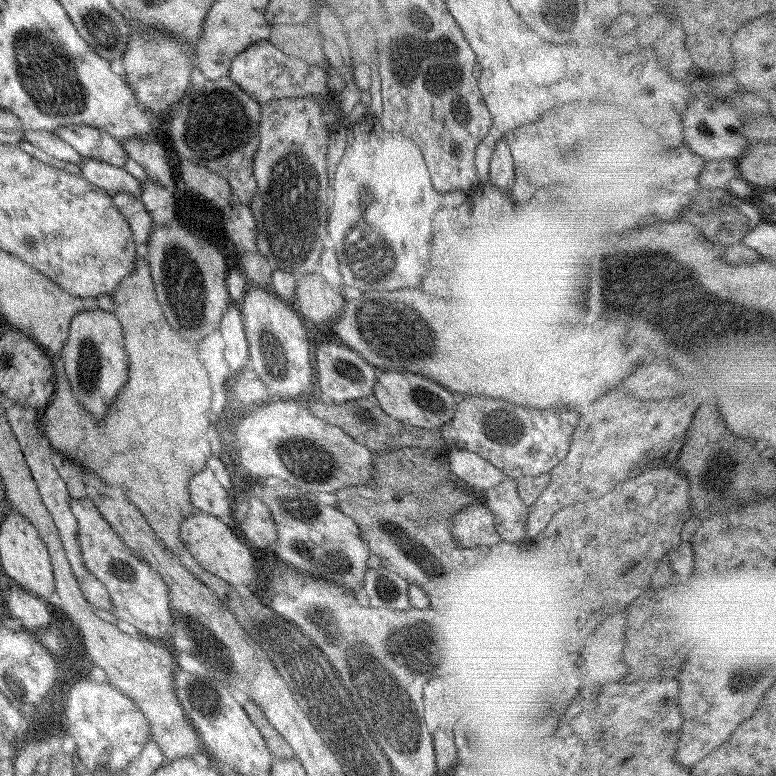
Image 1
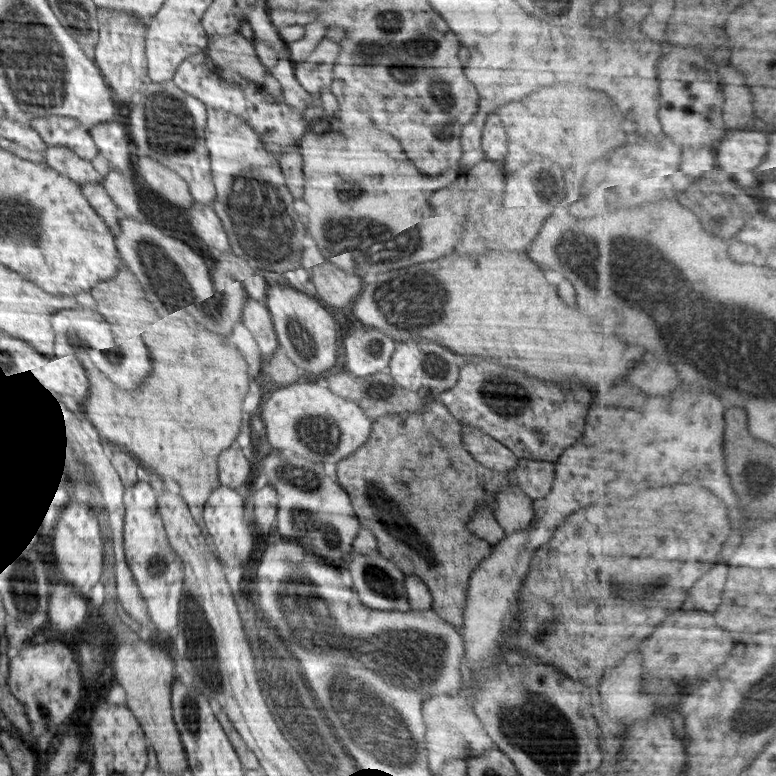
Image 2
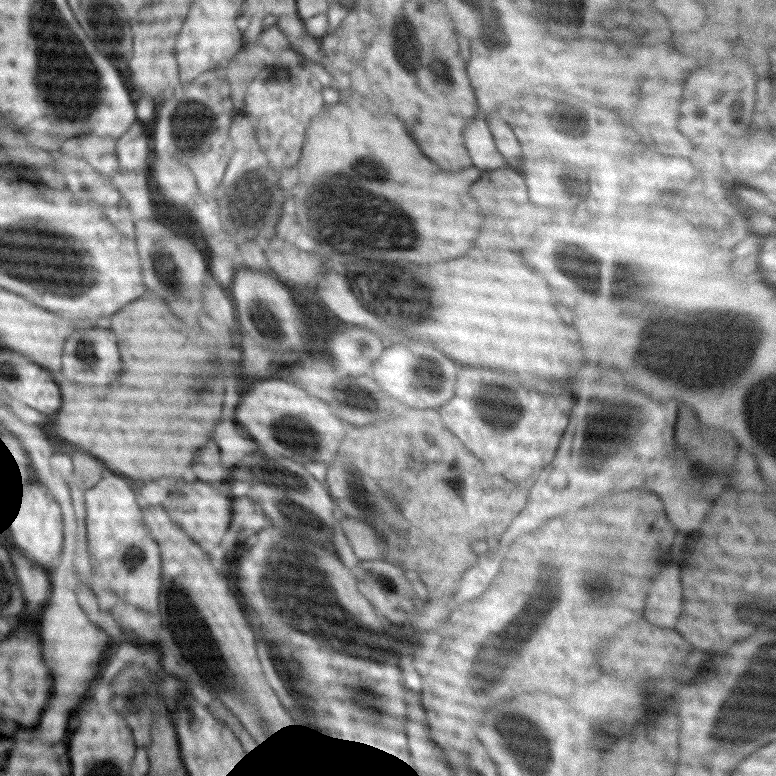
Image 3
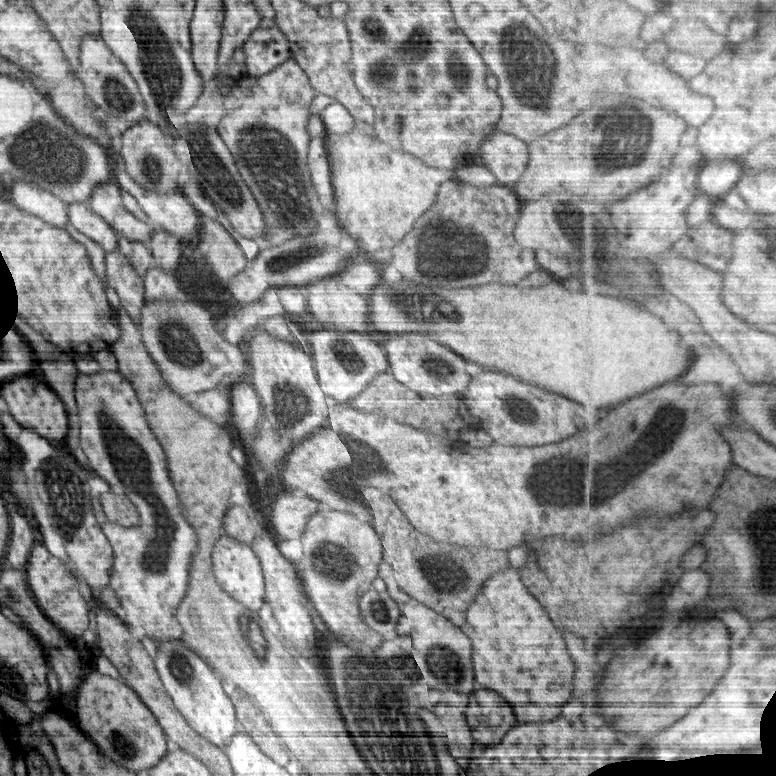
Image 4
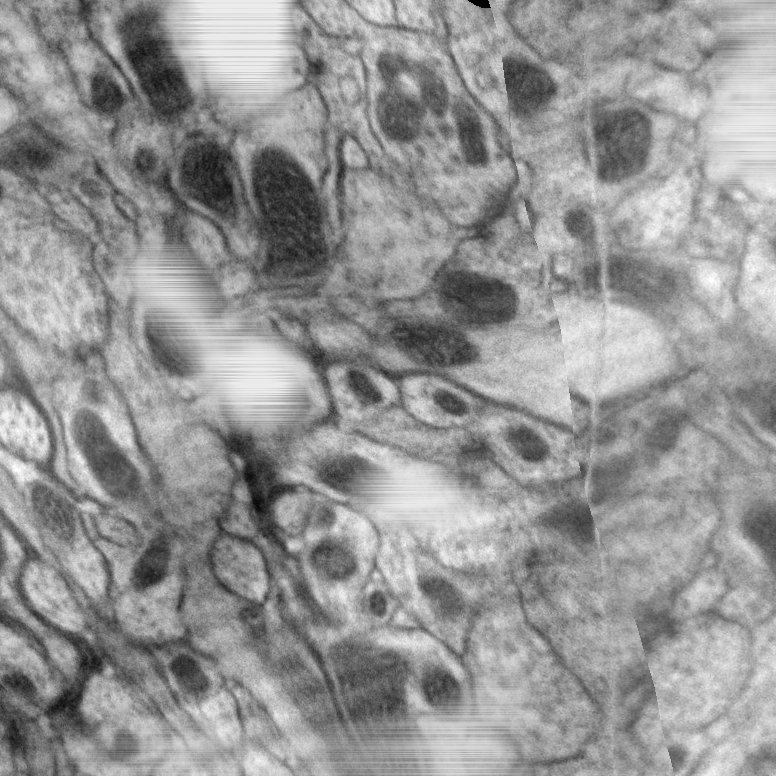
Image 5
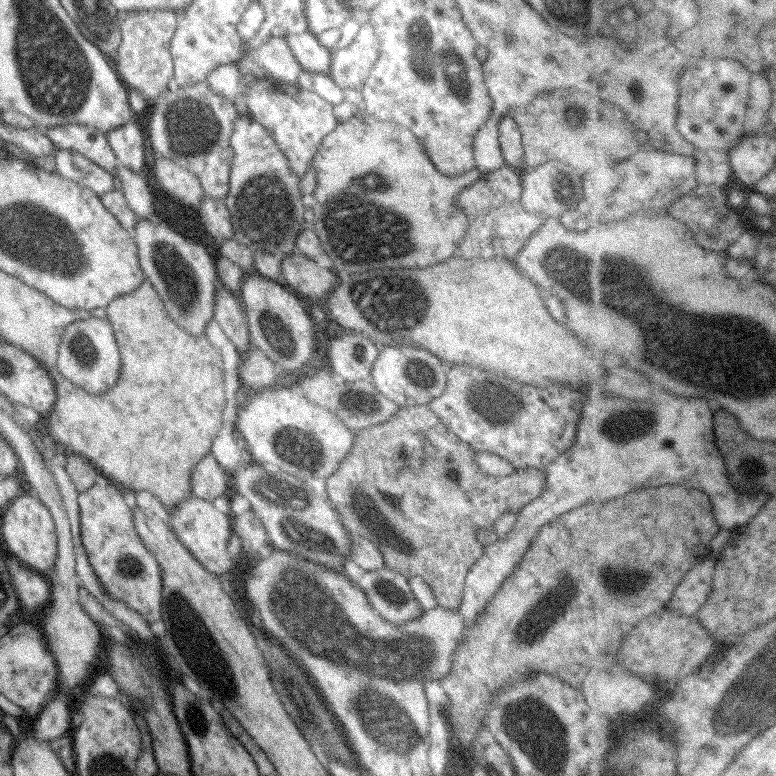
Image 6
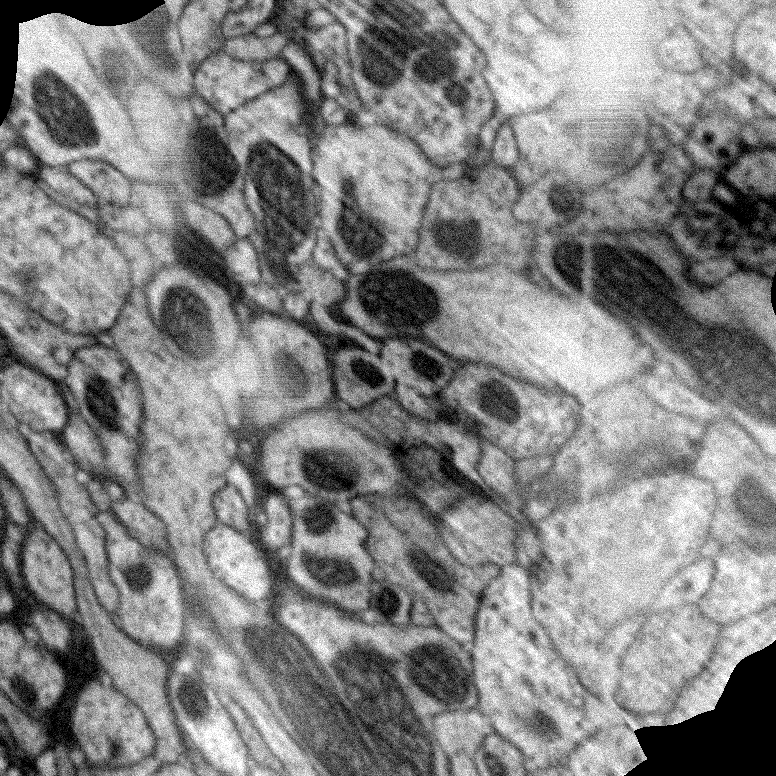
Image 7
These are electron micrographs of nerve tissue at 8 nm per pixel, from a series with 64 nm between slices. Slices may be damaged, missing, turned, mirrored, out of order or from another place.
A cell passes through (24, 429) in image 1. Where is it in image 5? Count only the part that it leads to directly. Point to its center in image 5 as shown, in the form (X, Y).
(52, 502)

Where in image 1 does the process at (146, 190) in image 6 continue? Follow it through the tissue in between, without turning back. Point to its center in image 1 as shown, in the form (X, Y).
(160, 203)

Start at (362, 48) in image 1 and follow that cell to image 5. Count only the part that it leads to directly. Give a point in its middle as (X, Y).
(326, 63)

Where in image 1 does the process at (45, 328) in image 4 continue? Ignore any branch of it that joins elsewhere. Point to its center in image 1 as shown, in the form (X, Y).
(59, 222)

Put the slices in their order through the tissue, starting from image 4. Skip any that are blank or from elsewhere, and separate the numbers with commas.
4, 5, 7, 1, 2, 6, 3

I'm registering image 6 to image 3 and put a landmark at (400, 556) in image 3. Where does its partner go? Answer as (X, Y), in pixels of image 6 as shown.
(405, 560)

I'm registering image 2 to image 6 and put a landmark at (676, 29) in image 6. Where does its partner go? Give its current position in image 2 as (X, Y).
(652, 15)

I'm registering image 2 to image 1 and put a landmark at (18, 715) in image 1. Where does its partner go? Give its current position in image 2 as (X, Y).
(41, 734)

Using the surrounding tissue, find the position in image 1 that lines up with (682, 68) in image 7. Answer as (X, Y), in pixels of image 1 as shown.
(680, 79)

